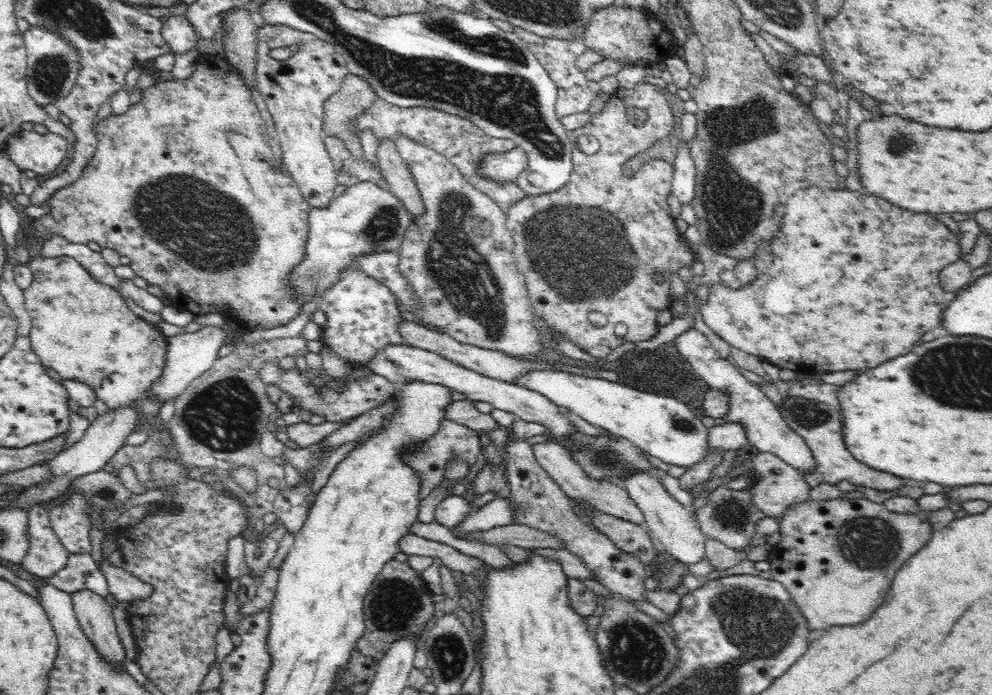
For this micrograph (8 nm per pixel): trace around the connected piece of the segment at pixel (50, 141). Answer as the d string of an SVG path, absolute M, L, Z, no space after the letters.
M24 129L5 138L3 144L10 160L20 169L46 176L54 174L66 158L68 146L67 140L56 133L39 134Z

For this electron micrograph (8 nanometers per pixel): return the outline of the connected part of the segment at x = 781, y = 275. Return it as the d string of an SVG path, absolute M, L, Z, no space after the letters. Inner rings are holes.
M812 185L810 188L806 188L806 190L798 190L796 194L792 194L790 198L788 198L788 202L784 204L784 218L782 218L782 224L780 224L780 230L778 230L778 234L771 239L772 244L770 244L770 248L772 248L772 272L770 274L758 273L758 276L754 278L750 283L743 284L741 288L731 288L725 285L721 285L720 283L712 285L709 288L709 294L706 301L699 302L699 312L702 315L703 321L717 334L720 338L723 338L728 344L747 352L748 354L753 354L754 356L758 356L762 360L769 361L771 364L778 366L781 369L789 369L794 372L804 372L809 374L810 372L818 372L819 374L826 372L835 372L835 371L846 371L846 370L860 370L860 366L864 366L864 368L875 368L876 366L887 362L894 357L905 355L908 352L911 352L914 345L917 345L918 342L921 341L922 332L926 332L928 328L932 330L932 328L936 328L938 326L938 322L936 322L936 318L940 320L940 316L942 316L942 310L944 310L944 306L948 304L948 301L951 299L946 298L946 292L938 286L938 278L940 277L939 271L947 266L948 264L960 260L960 255L964 253L964 250L961 250L961 246L959 245L959 240L955 234L953 234L948 227L944 225L941 221L939 221L935 216L928 213L920 213L920 212L912 212L911 210L902 208L898 205L892 204L890 201L879 197L878 195L872 195L869 193L859 193L857 191L848 190L828 190L826 188ZM888 306L892 306L892 310L896 308L896 316L888 316Z

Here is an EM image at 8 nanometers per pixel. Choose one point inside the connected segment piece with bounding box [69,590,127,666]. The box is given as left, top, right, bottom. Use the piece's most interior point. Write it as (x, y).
(94, 614)

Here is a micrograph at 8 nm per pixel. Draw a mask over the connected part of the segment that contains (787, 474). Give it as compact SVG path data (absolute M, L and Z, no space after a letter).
M753 449L749 453L756 472L755 481L751 486L752 503L765 512L764 516L779 519L790 506L810 500L808 493L811 487L805 482L806 475L803 472L796 470L774 454Z

